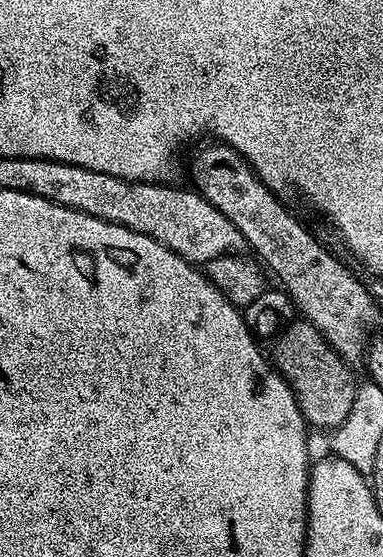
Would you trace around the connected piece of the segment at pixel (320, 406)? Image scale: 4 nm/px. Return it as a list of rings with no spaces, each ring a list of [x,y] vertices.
[[[296,320],[274,339],[273,365],[291,385],[297,404],[308,427],[320,426],[326,432],[335,430],[349,416],[357,389],[352,367],[325,340],[312,322]]]

